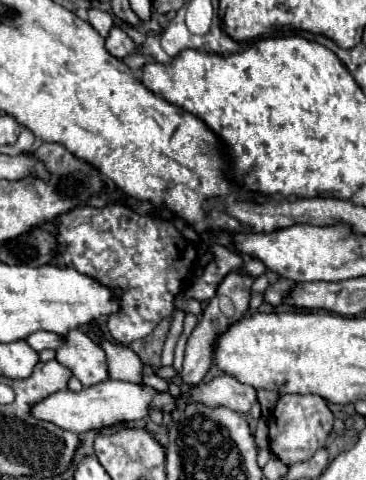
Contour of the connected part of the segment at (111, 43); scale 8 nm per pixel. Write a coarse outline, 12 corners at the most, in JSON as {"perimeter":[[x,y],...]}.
{"perimeter":[[111,28],[105,48],[115,58],[135,54],[137,44],[121,30]]}

